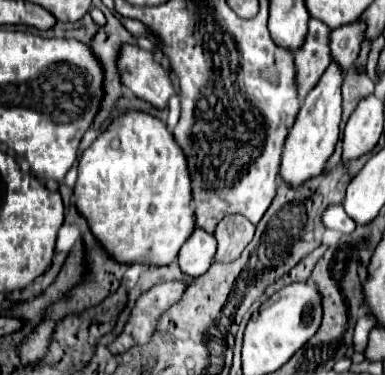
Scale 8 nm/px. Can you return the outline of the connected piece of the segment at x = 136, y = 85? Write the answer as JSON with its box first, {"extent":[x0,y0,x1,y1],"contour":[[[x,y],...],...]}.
{"extent":[115,44,173,108],"contour":[[[123,44],[123,48],[119,48],[115,62],[121,84],[125,88],[129,88],[137,98],[157,108],[167,106],[167,100],[173,94],[171,78],[169,72],[153,60],[153,54],[149,50]]]}

